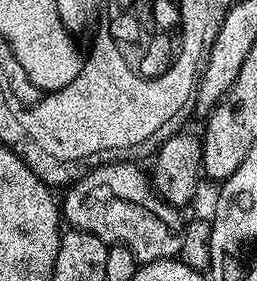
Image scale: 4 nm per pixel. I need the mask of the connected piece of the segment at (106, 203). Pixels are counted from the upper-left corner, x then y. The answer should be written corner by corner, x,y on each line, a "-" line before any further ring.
136,162
112,163
91,170
88,177
71,185
60,202
60,214
73,229
105,236
111,243
127,246
139,263
178,258
182,253
184,218
154,193
148,174

